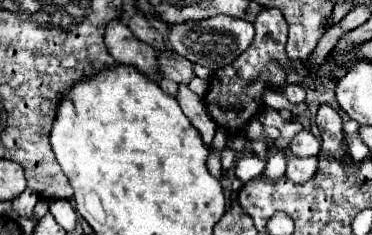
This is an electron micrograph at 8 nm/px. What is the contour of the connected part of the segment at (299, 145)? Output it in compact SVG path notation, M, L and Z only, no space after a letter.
M300 131L292 137L288 151L294 157L310 157L310 155L318 155L320 153L320 143L318 139L310 133L310 131Z

